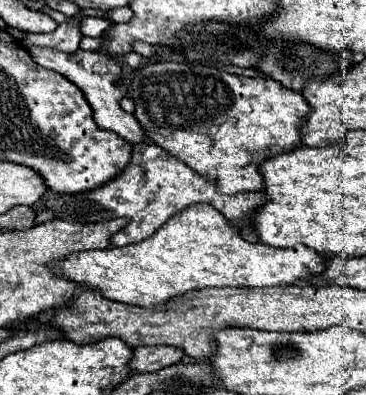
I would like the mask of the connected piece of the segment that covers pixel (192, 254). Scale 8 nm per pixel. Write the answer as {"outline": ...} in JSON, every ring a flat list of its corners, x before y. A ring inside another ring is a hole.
{"outline":[[194,204,174,214,150,238,122,248,74,252,50,262,48,268,70,282,98,290,108,300,136,306,162,306,174,296,182,296,206,286,280,286,296,284,324,270,324,256,296,244,294,248,274,248,250,244,212,206]]}

